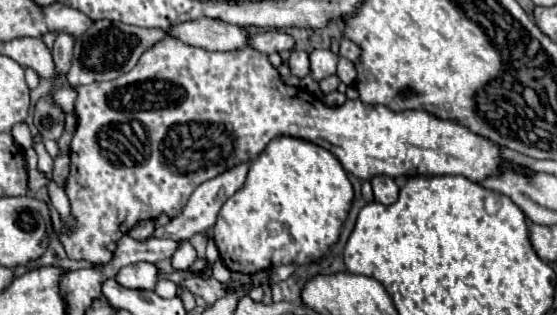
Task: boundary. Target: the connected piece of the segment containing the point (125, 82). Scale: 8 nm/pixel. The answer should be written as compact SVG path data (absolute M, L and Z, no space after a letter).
M166 37L144 51L130 73L114 81L80 85L74 91L78 93L74 105L78 125L70 145L70 175L64 185L74 229L62 225L58 241L68 259L90 261L92 265L108 263L114 257L108 251L108 243L118 241L120 233L126 235L138 221L156 219L162 213L178 217L194 187L234 167L234 163L256 159L280 135L300 137L328 149L348 173L368 181L376 175L388 175L392 179L408 175L464 175L480 183L502 159L500 147L490 143L490 139L482 139L482 135L474 135L466 127L458 127L458 123L434 119L426 111L394 113L384 105L374 107L360 99L348 99L340 107L328 107L300 87L282 83L268 55L252 47L212 53Z

